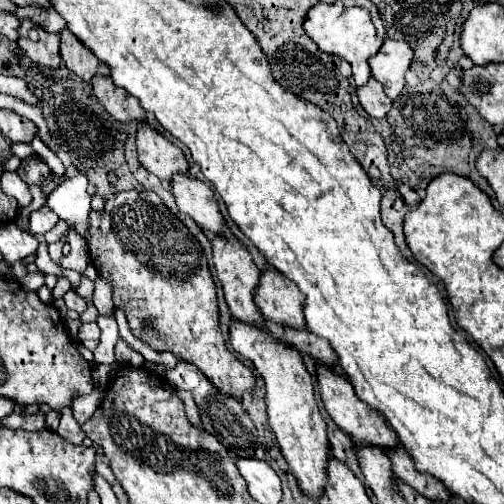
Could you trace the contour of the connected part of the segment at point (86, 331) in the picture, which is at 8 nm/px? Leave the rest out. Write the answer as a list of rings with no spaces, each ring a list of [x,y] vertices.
[[[82,323],[80,331],[78,331],[78,337],[82,341],[86,341],[86,339],[100,339],[100,327],[96,323]]]

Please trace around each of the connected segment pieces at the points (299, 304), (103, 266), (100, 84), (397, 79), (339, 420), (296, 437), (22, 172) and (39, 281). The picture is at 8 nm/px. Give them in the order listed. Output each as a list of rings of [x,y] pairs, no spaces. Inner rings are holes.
[[[270,269],[262,275],[260,287],[256,289],[256,303],[266,321],[296,331],[306,329],[304,319],[304,295],[278,271]]]
[[[154,191],[116,193],[112,199],[106,201],[102,213],[92,211],[86,243],[90,259],[100,277],[104,277],[112,285],[114,309],[124,311],[130,331],[136,339],[142,339],[154,351],[172,351],[178,359],[196,365],[208,377],[208,381],[228,397],[242,399],[246,393],[254,391],[254,373],[228,351],[224,335],[220,331],[216,285],[212,281],[206,255],[198,239],[190,231],[186,231],[186,225],[170,213],[170,209]],[[146,321],[150,321],[152,327],[142,327],[142,323]]]
[[[94,77],[92,89],[98,101],[116,121],[120,123],[130,123],[130,121],[144,123],[146,121],[146,111],[142,109],[138,99],[126,95],[126,91],[122,91],[120,87],[114,87],[114,83],[110,83],[110,77]]]
[[[386,39],[380,51],[370,59],[372,77],[384,85],[390,99],[396,99],[404,87],[404,73],[412,61],[412,49],[406,41]]]
[[[318,367],[318,385],[320,385],[320,395],[322,395],[326,411],[336,421],[336,425],[344,433],[348,433],[354,441],[372,445],[372,447],[380,447],[380,449],[396,449],[400,445],[398,437],[394,435],[394,431],[386,423],[386,419],[356,397],[354,387],[350,385],[348,379],[344,379],[342,375],[334,375],[334,371],[326,371],[326,367]]]
[[[232,319],[230,325],[230,343],[236,353],[250,359],[256,371],[262,375],[266,385],[266,407],[268,407],[268,421],[272,431],[276,433],[282,457],[286,459],[290,473],[296,477],[302,493],[314,501],[324,497],[328,463],[330,463],[330,441],[326,433],[326,421],[320,415],[320,409],[314,401],[312,377],[302,363],[302,355],[292,351],[284,343],[262,335],[254,325],[238,323]]]
[[[32,157],[32,159],[24,159],[18,167],[18,175],[22,181],[26,181],[28,185],[44,185],[44,181],[52,179],[56,185],[62,183],[62,179],[66,179],[66,173],[64,175],[56,175],[48,165],[46,161],[42,161],[40,157]]]
[[[42,273],[28,275],[28,277],[22,281],[22,289],[26,289],[26,291],[38,291],[42,285],[44,285],[44,275],[42,275]]]

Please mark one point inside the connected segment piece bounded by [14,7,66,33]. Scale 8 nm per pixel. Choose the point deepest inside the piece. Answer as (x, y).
(50, 21)

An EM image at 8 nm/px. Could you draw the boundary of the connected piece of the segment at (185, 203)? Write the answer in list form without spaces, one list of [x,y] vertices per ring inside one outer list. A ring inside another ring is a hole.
[[[176,175],[172,179],[172,193],[178,209],[192,217],[208,237],[224,237],[224,217],[218,207],[218,197],[206,183],[190,175]]]

